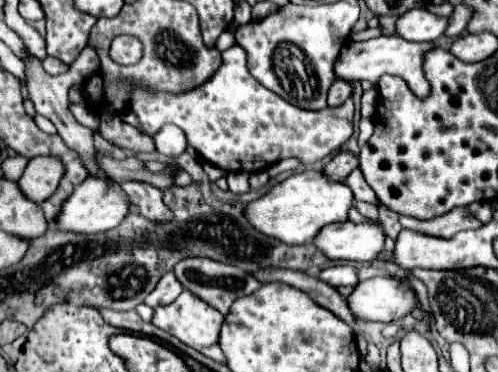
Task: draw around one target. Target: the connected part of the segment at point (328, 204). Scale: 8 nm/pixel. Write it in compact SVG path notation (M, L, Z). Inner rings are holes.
M303 171L277 183L257 201L245 207L245 219L253 229L265 233L265 237L277 237L287 245L311 243L317 231L327 223L347 221L347 211L353 203L353 193L345 183L331 183L319 171Z

